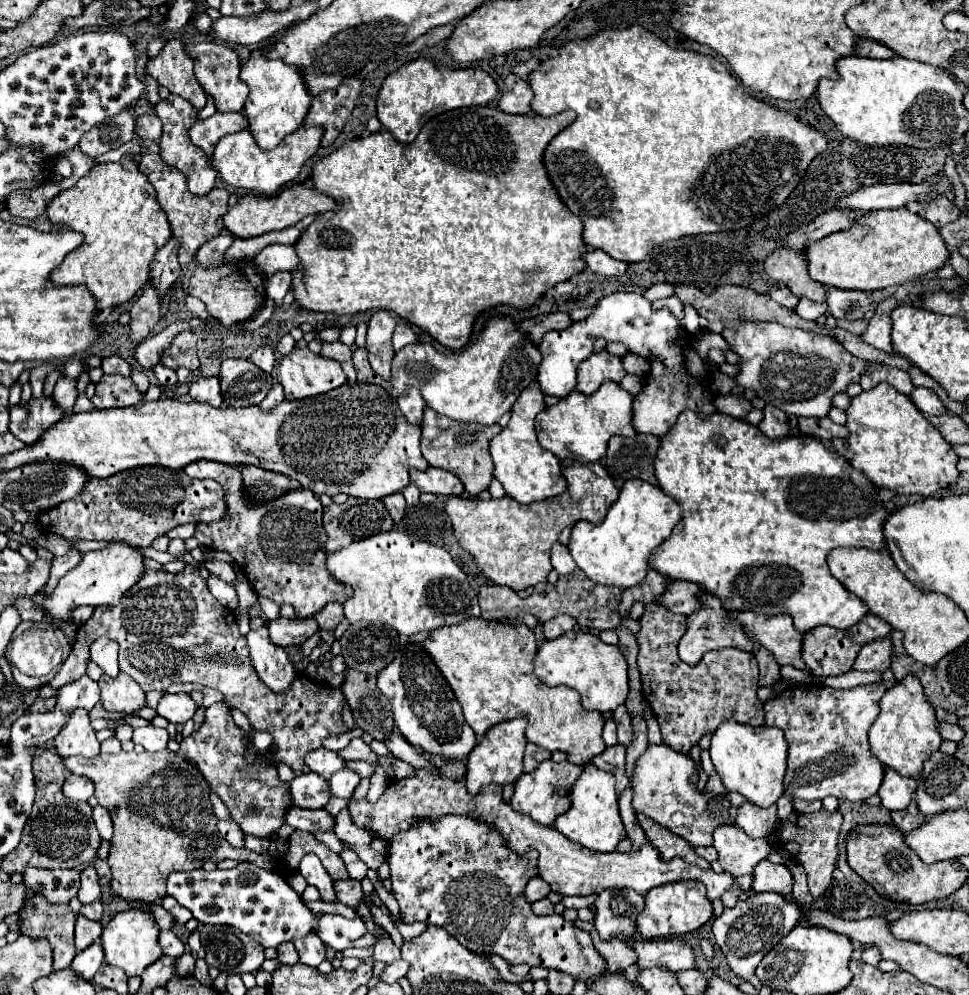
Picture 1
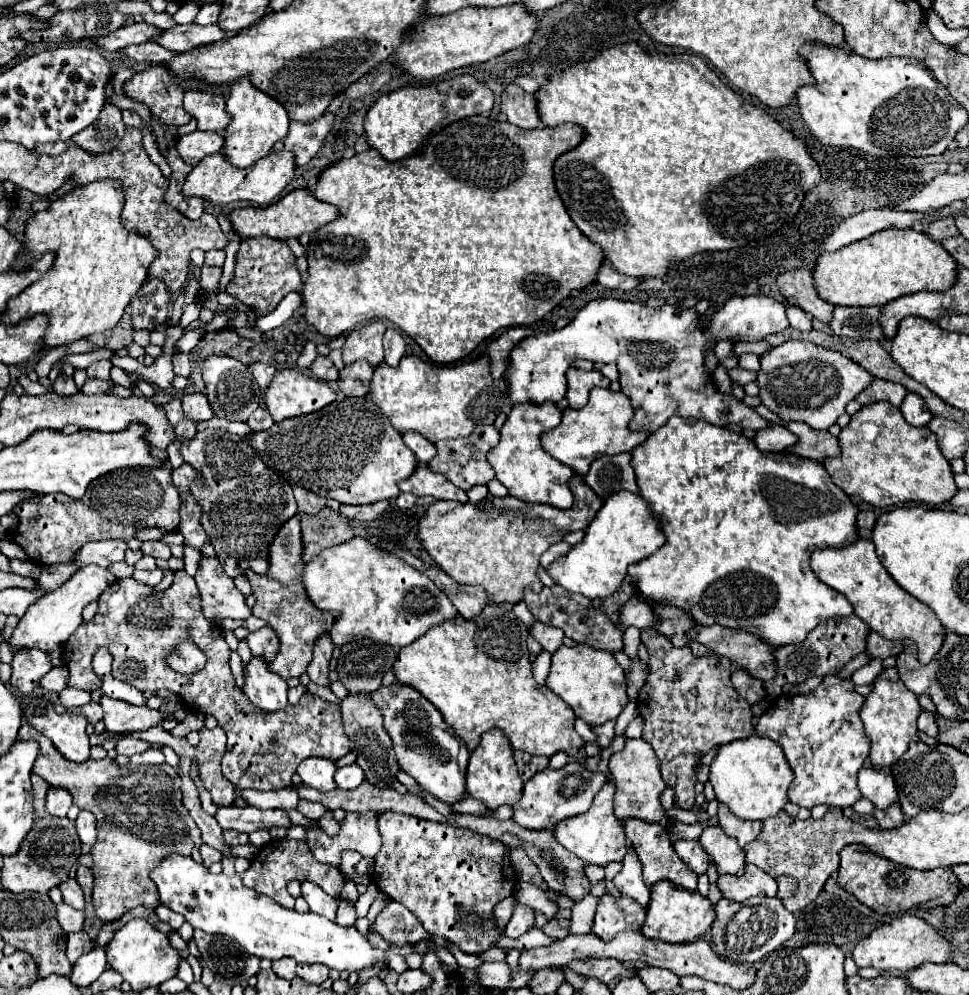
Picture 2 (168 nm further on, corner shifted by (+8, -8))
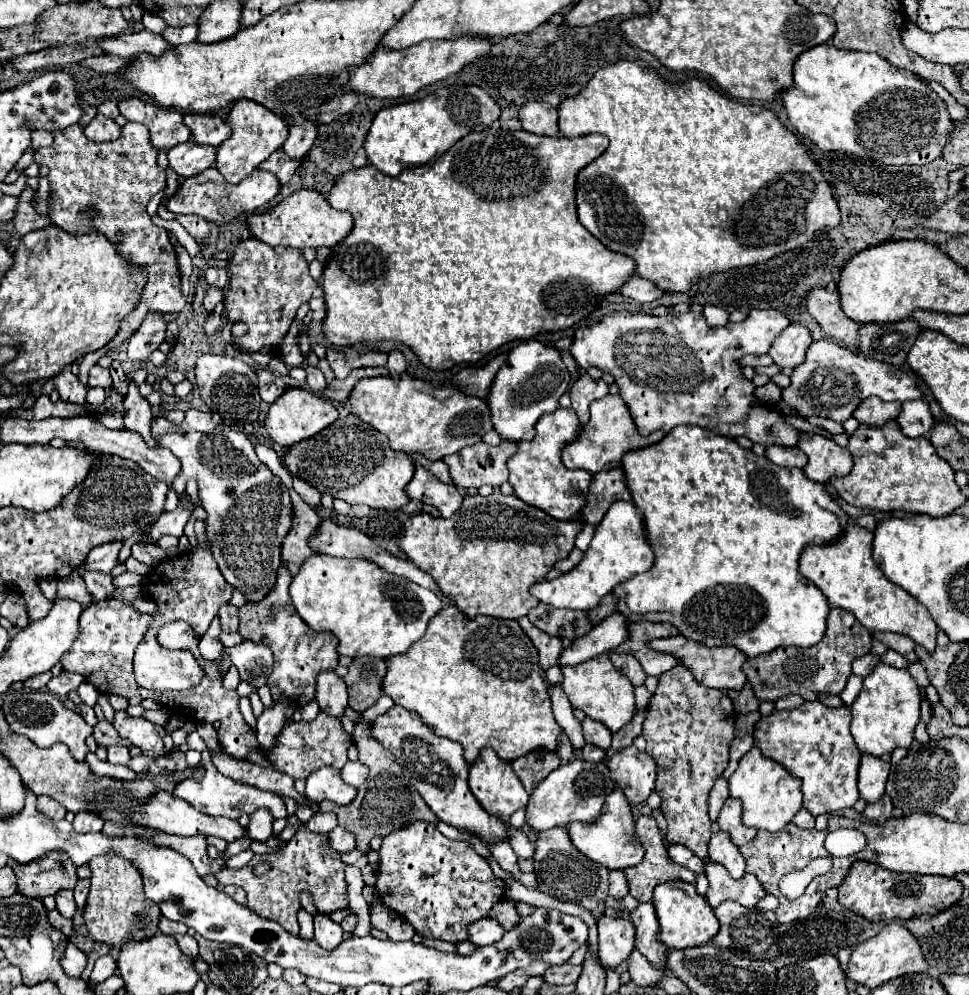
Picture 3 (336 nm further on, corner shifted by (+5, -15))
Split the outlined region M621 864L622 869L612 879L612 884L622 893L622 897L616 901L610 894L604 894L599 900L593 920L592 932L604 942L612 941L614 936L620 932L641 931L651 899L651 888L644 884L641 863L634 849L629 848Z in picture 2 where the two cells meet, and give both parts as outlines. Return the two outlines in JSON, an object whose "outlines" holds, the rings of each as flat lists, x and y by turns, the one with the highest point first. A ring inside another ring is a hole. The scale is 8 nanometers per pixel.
{"outlines":[[[629,848,621,864,622,869,612,879,612,884,622,896,630,897,646,911,651,899,651,888,644,884,641,863,634,849]],[[604,894,597,906,592,932,602,941,612,941,620,932,641,931,646,911,630,897,622,896,616,901]]]}

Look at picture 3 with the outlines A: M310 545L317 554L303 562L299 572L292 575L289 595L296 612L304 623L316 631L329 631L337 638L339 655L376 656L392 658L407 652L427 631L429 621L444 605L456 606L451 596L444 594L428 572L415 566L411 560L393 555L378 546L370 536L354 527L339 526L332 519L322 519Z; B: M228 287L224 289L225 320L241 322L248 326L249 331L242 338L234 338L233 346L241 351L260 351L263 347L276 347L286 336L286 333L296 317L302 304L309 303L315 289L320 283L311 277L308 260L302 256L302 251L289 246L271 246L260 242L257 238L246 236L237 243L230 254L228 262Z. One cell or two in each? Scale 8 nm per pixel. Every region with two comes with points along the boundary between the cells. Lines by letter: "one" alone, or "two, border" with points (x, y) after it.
A: two, border (318, 553), (373, 561), (392, 574), (411, 579), (422, 587), (430, 589), (444, 604)
B: one

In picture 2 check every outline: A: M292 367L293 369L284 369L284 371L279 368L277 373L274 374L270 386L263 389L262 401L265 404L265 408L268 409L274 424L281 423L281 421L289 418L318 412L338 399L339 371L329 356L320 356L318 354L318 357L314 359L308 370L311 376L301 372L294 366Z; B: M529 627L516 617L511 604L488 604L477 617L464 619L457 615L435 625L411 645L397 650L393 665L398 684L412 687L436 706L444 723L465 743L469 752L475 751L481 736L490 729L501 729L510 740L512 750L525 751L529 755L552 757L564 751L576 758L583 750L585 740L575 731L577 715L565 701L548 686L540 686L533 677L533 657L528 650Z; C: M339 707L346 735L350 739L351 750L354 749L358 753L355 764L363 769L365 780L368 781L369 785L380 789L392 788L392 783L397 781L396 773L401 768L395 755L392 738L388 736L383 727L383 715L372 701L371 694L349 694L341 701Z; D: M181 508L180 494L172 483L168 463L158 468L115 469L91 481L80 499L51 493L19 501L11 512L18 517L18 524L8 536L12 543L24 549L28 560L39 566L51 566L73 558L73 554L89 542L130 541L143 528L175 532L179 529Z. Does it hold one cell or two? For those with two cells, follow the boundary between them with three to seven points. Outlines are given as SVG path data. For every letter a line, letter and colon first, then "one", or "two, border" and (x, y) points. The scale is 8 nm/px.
A: two, border (311, 376), (323, 380), (337, 390)
B: one
C: one
D: one

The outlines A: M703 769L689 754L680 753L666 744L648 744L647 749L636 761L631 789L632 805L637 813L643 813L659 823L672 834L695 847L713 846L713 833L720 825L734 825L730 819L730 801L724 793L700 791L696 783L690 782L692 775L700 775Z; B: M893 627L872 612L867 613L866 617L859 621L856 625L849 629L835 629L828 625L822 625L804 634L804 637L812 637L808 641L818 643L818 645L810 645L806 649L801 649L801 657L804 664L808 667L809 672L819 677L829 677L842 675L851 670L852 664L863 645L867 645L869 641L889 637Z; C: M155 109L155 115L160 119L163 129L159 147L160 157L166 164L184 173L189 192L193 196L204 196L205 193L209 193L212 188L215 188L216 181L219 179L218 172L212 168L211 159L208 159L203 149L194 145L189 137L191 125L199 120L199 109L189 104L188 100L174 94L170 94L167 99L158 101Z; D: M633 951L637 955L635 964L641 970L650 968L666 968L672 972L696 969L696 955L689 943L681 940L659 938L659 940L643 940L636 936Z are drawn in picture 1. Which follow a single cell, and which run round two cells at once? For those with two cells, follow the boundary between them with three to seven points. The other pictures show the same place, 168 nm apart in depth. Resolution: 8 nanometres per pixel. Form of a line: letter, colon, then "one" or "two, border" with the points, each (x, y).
A: one
B: one
C: one
D: one

